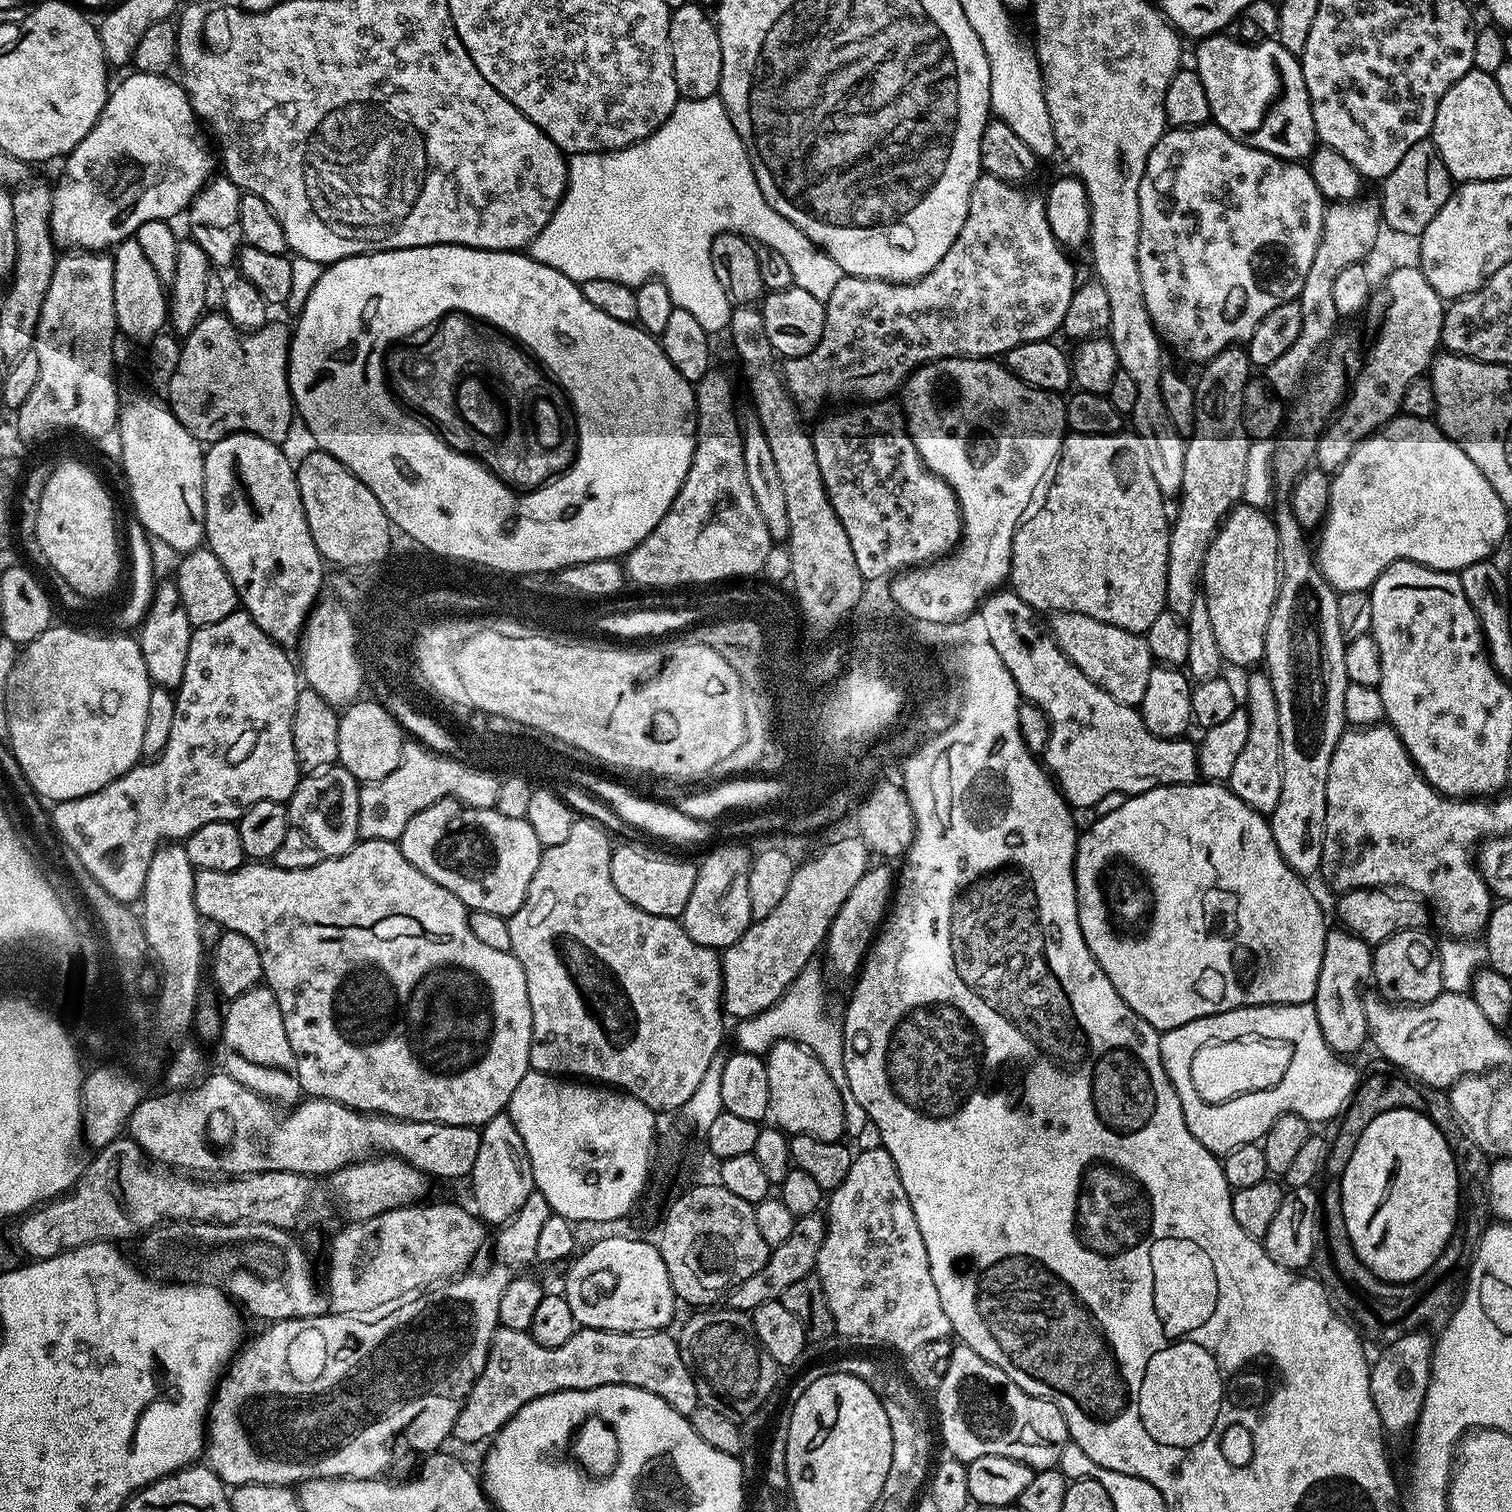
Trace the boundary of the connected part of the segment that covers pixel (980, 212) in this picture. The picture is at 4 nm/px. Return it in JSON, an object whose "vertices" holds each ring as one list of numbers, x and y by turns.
{"vertices":[[982,174,974,182,974,190,970,190,970,206,966,210,966,222,962,222,962,230,958,230,958,238,954,238,954,246,946,250,942,257,942,262,930,270,922,278,910,281,909,284,895,284,889,280,875,280,874,278,862,278,861,276,843,276,834,286,833,293,826,302,824,309,824,329,822,338,814,350,810,350,804,356,790,356,783,361,784,373,782,379,784,385,788,387,788,392,797,408,805,417,815,417,823,413,828,400,848,400,844,402,871,402,883,400,893,395,892,391,899,389,904,381,912,375,915,368,920,368,924,364,931,364,934,360,945,360,951,356,975,356,977,358,1000,358,1004,353,1018,346,1022,342,1034,342,1035,340,1047,340,1055,337,1055,332,1059,333,1064,326,1066,312,1070,307,1070,300,1075,294,1078,285,1076,278,1076,268,1072,265,1072,260,1066,248,1056,240,1054,232,1050,228,1047,220,1047,206,1045,197,1039,192,1023,192,1023,187,999,180,997,176]]}

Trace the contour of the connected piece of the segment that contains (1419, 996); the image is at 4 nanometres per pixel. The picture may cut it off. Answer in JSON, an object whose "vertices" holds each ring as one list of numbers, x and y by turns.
{"vertices":[[1407,928,1401,932,1390,934,1381,944,1375,945,1372,954,1372,978,1371,983,1381,997,1389,1002,1398,1004,1425,1004,1434,998,1438,998,1444,991,1442,982,1442,962,1440,961,1440,945,1437,937,1432,937,1424,928]]}

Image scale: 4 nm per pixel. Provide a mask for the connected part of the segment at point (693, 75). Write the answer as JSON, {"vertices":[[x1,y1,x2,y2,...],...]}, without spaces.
{"vertices":[[696,2,673,8,671,13,670,54,674,62,674,82,681,97,697,100,717,95,722,82,722,42,713,17,709,13,707,16]]}

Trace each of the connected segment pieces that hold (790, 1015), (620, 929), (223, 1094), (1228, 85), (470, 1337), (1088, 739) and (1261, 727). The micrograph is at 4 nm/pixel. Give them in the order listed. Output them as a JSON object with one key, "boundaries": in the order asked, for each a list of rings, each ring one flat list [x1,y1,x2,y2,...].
{"boundaries":[[[816,966,803,968,781,1000,751,1020,741,1020,735,1026,736,1045,739,1051,765,1055,779,1040,792,1040,801,1044,822,1062,826,1072,834,1081,843,1100,844,1131,847,1137,860,1136,868,1130,870,1121,865,1110,859,1105,846,1077,844,1030,839,1019,828,1013,828,988,823,984,825,973]],[[573,819,570,826,570,834,563,842,558,842,558,846,550,846,544,848,540,854,538,862,538,870,534,870,534,878,530,878,530,890,526,894,526,898,522,902,522,906,513,916,507,917,510,926,510,946,511,953,518,958,518,962,522,966,522,970,526,974,526,990,530,994,530,1010,532,1011,532,1038,530,1046,530,1058,528,1059,529,1067,535,1072,550,1073,552,1075,563,1075,572,1078,581,1078,591,1080,600,1084,627,1092,628,1095,638,1098,644,1105,649,1106,652,1112,663,1114,670,1110,683,1109,690,1095,694,1094,695,1087,702,1082,702,1077,709,1069,710,1062,719,1055,720,1046,724,1040,724,1020,726,1021,726,1013,722,1007,724,995,722,994,722,966,720,965,721,953,715,948,707,948,706,946,698,946,698,942,694,942,694,938,690,938,690,934,686,934,683,923,679,919,671,916,659,916,658,914,646,914,646,910,638,910,638,906,634,906,634,902,626,902,626,898,622,898,622,894,618,894,618,886,614,886,614,878,610,878,610,858,612,857,613,841,608,841,608,836,595,824,592,820]],[[214,1072,205,1076,195,1087,168,1090,164,1092,165,1096,149,1095,136,1107,128,1120,127,1131,145,1156,161,1165,187,1170,192,1174,216,1172,212,1174,223,1174,231,1178,259,1172,300,1172,304,1176,324,1178,324,1175,327,1177,336,1173,348,1164,383,1154,397,1156,398,1159,412,1164,428,1178,441,1176,444,1180,452,1180,455,1176,467,1177,474,1166,474,1158,478,1158,480,1134,476,1128,470,1126,395,1120,393,1116,355,1112,353,1108,347,1108,333,1100,315,1098,301,1099,295,1106,281,1111,265,1096,242,1086,242,1082,234,1082,234,1078,230,1078,227,1072]],[[1228,34,1203,37,1196,48,1194,70,1202,78,1202,90,1206,90,1206,102,1210,102,1210,120,1217,128,1226,130,1238,142,1248,144,1254,150,1274,154,1283,160,1304,162,1317,147,1314,114,1310,110,1310,98,1306,94,1306,82,1302,78,1302,66,1297,53,1286,50,1275,38,1264,38,1255,48,1240,40,1231,40]],[[533,1191,530,1198,499,1229,496,1236,496,1260,500,1264,493,1266,489,1272,465,1271,463,1274,441,1283,439,1286,423,1292,414,1302,406,1302,402,1306,385,1311,375,1318,361,1318,356,1314,321,1314,319,1316,295,1316,292,1320,277,1320,269,1323,261,1336,247,1341,240,1351,232,1358,232,1363,225,1367,213,1393,212,1403,208,1406,206,1417,206,1464,211,1468,225,1485,249,1484,262,1482,263,1484,286,1484,299,1486,306,1480,314,1478,338,1478,349,1480,370,1480,379,1477,388,1468,392,1460,392,1447,396,1440,404,1436,404,1440,412,1448,417,1448,420,1454,431,1454,441,1447,445,1439,451,1437,452,1426,464,1405,464,1399,470,1394,474,1382,482,1374,486,1366,488,1351,492,1345,492,1335,496,1333,500,1319,498,1318,498,1301,502,1298,502,1290,510,1286,513,1270,506,1265,516,1268,519,1264,533,1263,538,1250,538,1237,542,1231,546,1218,554,1215,550,1202,541,1192]],[[1027,606,1016,608,988,608,979,609,980,624,984,627,986,643,998,650,998,658,1010,670,1014,682,1018,686,1021,697,1025,701,1033,700,1044,711,1048,719,1048,745,1044,748,1042,763,1048,769,1056,782,1056,787,1064,795,1073,809,1092,808,1095,804,1104,804,1107,795,1114,791,1124,791,1129,796,1136,796,1139,792,1149,792,1161,786,1171,784,1194,784,1200,776,1198,762,1198,748,1188,738,1163,740,1161,736,1150,734,1142,722,1139,711,1131,704,1118,702,1106,690,1102,690,1078,666,1074,666,1062,654,1060,647,1051,635,1036,629,1033,609]],[[1256,671,1251,673,1253,676,1248,680,1246,711,1250,734,1246,736,1246,746,1242,746,1242,754,1238,754,1238,762,1234,762,1234,770,1230,770,1226,784,1232,793,1246,802,1246,806,1256,812,1270,814,1278,806,1278,798,1282,794,1282,734,1278,726,1278,706,1272,679,1268,677,1267,671]]]}

